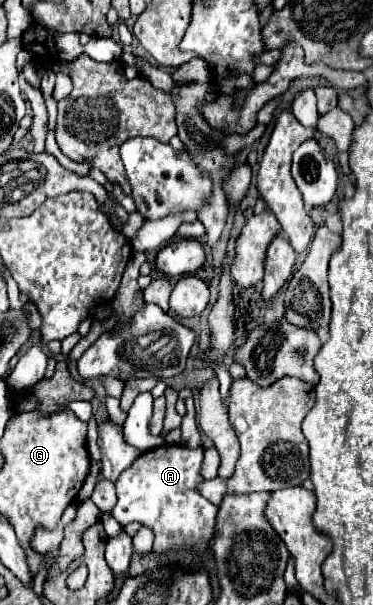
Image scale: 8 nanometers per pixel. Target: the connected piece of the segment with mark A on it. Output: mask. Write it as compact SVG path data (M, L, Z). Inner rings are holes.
M162 445L142 453L116 481L118 503L112 509L112 517L120 525L138 521L150 527L156 535L154 553L164 555L168 551L192 551L206 553L212 537L218 507L206 501L198 493L204 477L200 473L204 461L204 447L190 449L182 445Z

